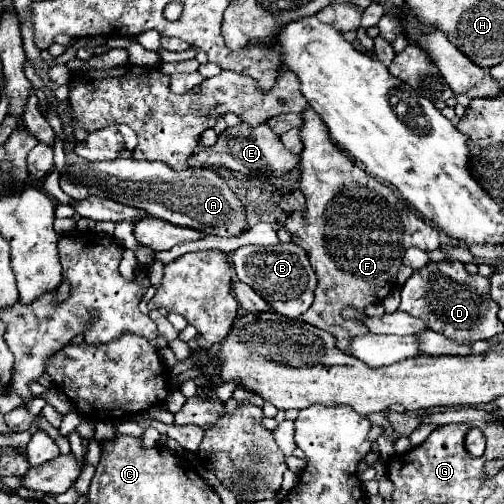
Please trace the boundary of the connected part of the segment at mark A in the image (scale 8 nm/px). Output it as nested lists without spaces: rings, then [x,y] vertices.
[[[118,158],[114,162],[78,162],[62,172],[60,188],[74,200],[104,196],[120,204],[144,210],[152,218],[160,218],[176,226],[202,230],[208,236],[230,238],[246,232],[248,228],[244,202],[210,168],[188,168],[176,172],[162,162],[134,158]]]

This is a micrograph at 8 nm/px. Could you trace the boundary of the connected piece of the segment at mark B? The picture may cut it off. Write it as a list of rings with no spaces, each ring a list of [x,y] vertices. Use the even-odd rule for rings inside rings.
[[[280,242],[276,246],[242,246],[232,254],[232,264],[238,280],[254,286],[266,300],[284,300],[284,316],[300,318],[314,302],[314,288],[318,284],[316,272],[304,248],[294,242]]]

